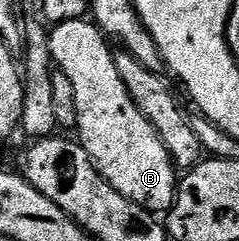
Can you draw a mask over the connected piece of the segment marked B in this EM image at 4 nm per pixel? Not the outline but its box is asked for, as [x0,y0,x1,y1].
[50,19,177,215]

